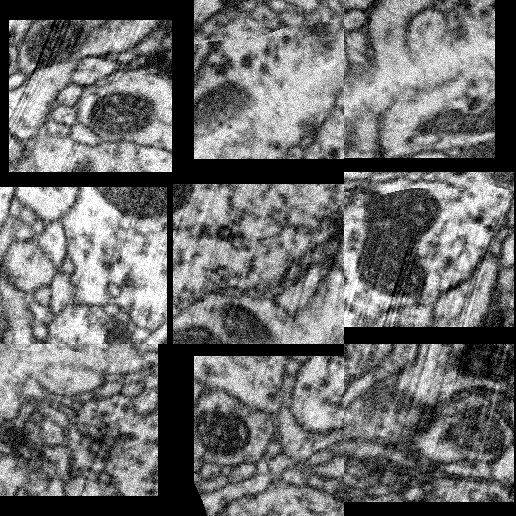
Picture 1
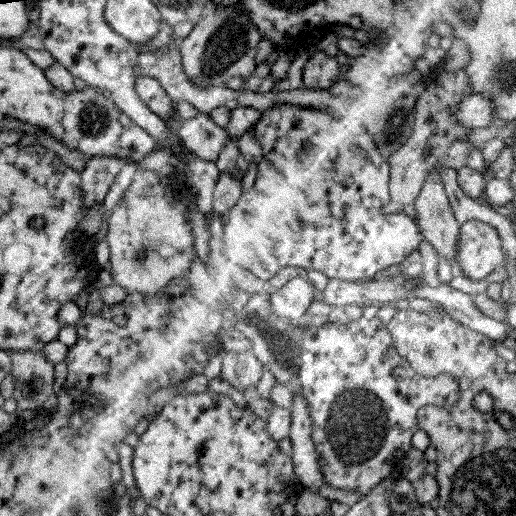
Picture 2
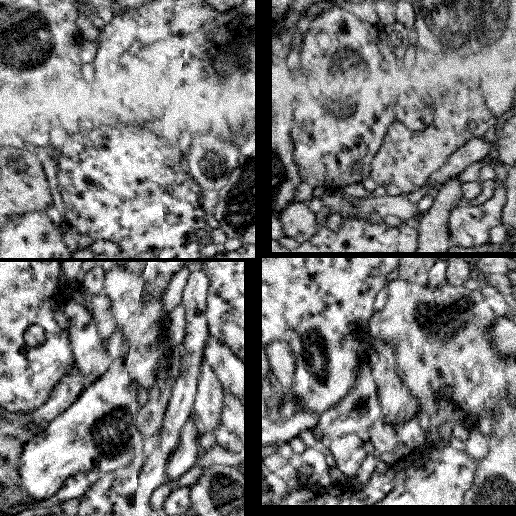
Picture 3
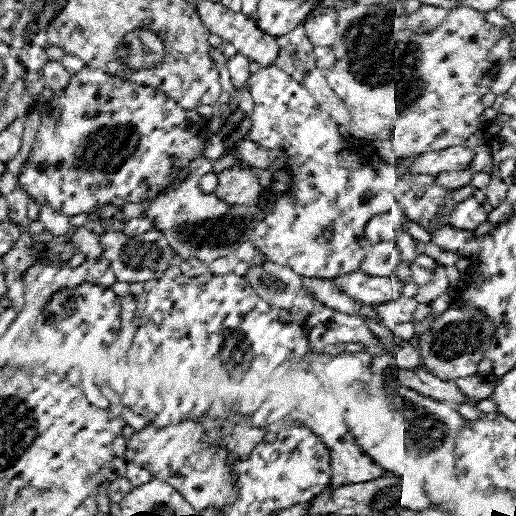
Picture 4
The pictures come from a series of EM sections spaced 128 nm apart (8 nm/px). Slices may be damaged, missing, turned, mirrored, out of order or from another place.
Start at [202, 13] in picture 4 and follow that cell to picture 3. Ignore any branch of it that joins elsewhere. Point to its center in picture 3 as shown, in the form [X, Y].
[432, 235]

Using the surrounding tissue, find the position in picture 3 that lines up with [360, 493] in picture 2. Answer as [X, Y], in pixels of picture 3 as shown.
[346, 11]

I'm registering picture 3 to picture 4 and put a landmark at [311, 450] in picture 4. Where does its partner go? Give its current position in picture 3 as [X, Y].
[34, 382]

